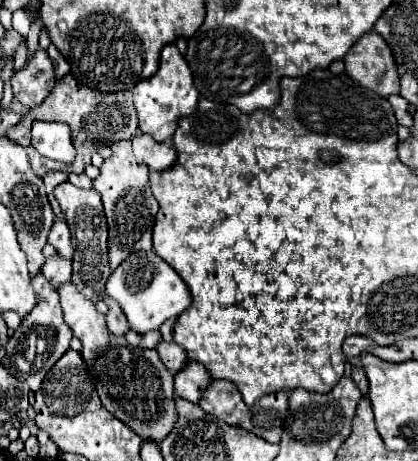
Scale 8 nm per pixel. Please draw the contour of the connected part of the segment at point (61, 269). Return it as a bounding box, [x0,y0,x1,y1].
[41,255,71,289]

